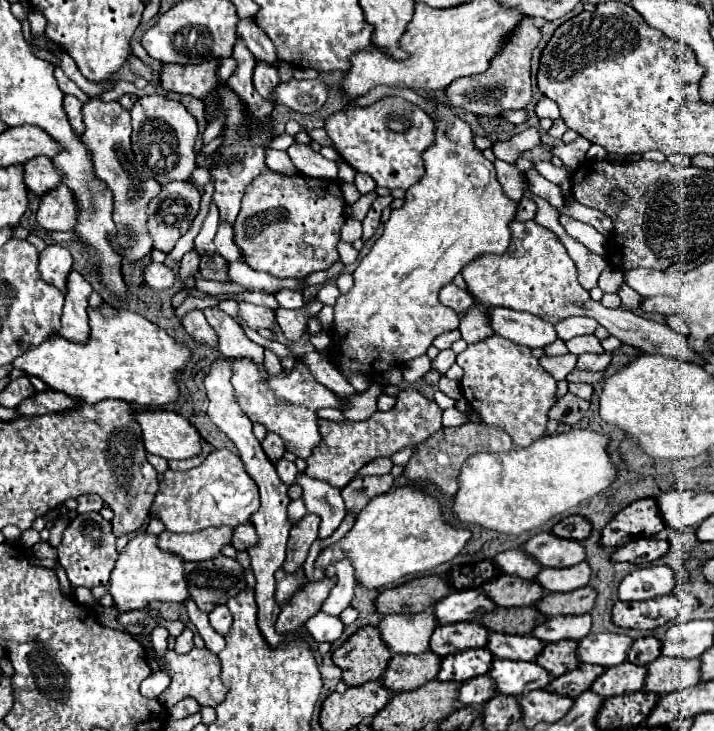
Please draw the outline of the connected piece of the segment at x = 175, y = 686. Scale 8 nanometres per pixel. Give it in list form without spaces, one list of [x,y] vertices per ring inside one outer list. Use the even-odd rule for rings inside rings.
[[[195,648],[187,654],[177,654],[175,650],[167,650],[165,660],[167,660],[169,672],[171,672],[171,683],[169,688],[163,694],[159,694],[159,698],[157,698],[161,704],[165,704],[165,708],[171,708],[185,696],[195,698],[200,706],[213,706],[213,708],[225,698],[227,688],[221,682],[221,664],[215,654],[207,652],[205,648],[203,650]]]

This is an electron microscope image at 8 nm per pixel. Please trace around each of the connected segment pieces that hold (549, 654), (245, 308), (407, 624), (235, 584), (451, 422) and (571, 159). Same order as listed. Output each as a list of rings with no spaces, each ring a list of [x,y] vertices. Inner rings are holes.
[[[577,640],[547,644],[541,656],[537,658],[537,664],[543,666],[547,672],[551,672],[551,676],[559,676],[575,670],[581,664],[577,658]]]
[[[239,302],[239,310],[237,310],[237,322],[245,322],[251,330],[259,330],[259,328],[271,328],[271,324],[275,322],[275,314],[271,314],[271,308],[265,306],[255,306],[249,302]]]
[[[433,612],[389,614],[381,620],[379,630],[395,654],[421,654],[429,650],[429,638],[437,626]]]
[[[217,556],[207,562],[185,562],[185,580],[191,600],[211,612],[219,604],[245,590],[245,572],[237,560]]]
[[[457,408],[443,412],[443,426],[457,426],[457,424],[467,424],[467,422],[469,422],[469,418],[463,412],[459,412]]]
[[[579,136],[575,142],[559,146],[559,148],[557,146],[547,146],[547,144],[541,144],[541,146],[547,148],[547,150],[551,150],[553,156],[559,156],[565,166],[569,166],[571,170],[575,170],[585,160],[585,154],[587,154],[591,142],[587,138],[583,138],[583,136]]]

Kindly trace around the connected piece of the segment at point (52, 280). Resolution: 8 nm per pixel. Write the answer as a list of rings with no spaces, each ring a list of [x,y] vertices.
[[[59,244],[47,246],[43,252],[39,252],[39,274],[45,282],[57,286],[61,292],[65,292],[67,274],[71,272],[73,258],[67,248]]]

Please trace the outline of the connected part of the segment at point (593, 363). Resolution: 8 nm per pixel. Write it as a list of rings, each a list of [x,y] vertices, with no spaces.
[[[601,352],[601,354],[581,354],[577,360],[579,370],[591,370],[591,372],[601,372],[609,366],[611,354]]]

